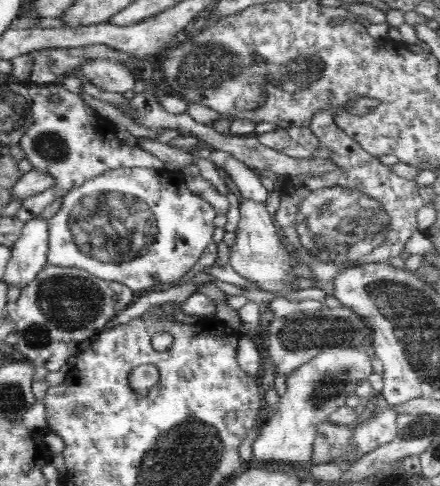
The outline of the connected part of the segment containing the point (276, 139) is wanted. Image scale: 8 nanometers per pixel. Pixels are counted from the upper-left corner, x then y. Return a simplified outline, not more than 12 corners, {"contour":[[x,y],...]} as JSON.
{"contour":[[275,127],[258,138],[293,158],[319,149],[308,127]]}

